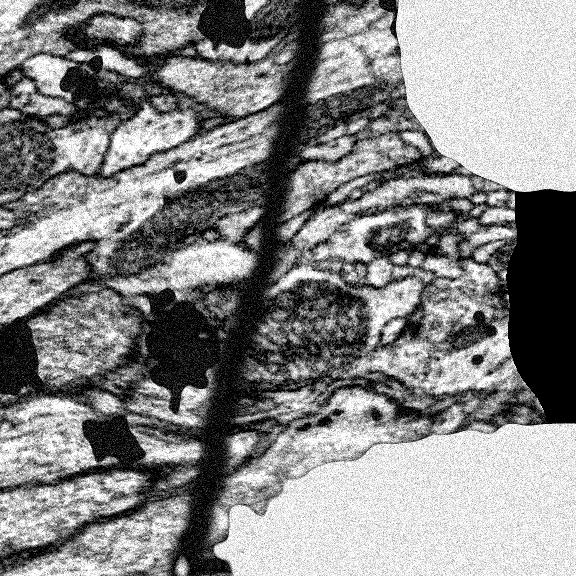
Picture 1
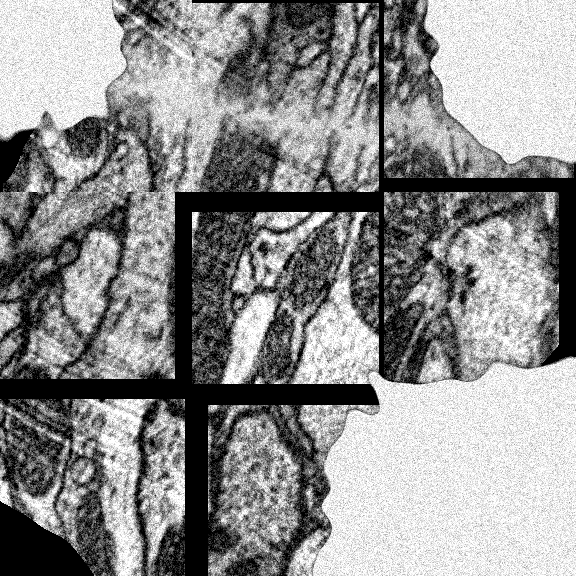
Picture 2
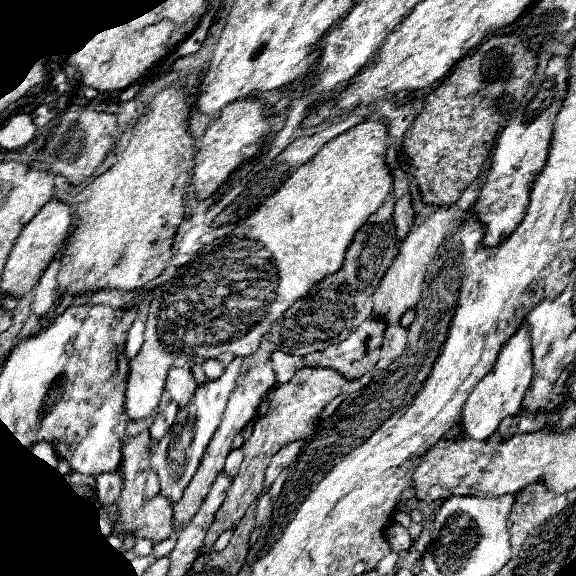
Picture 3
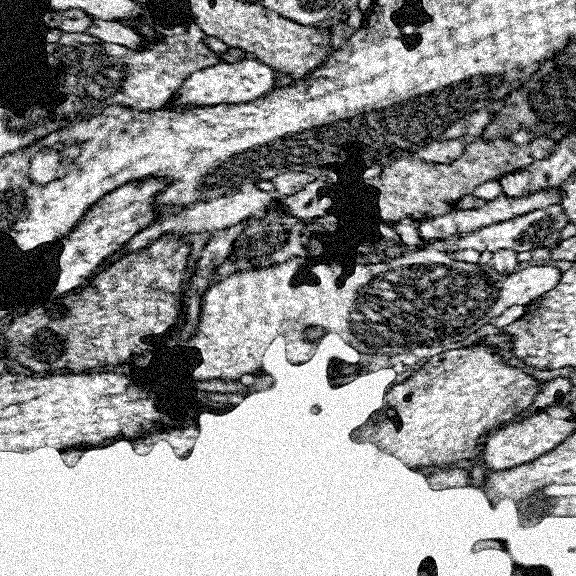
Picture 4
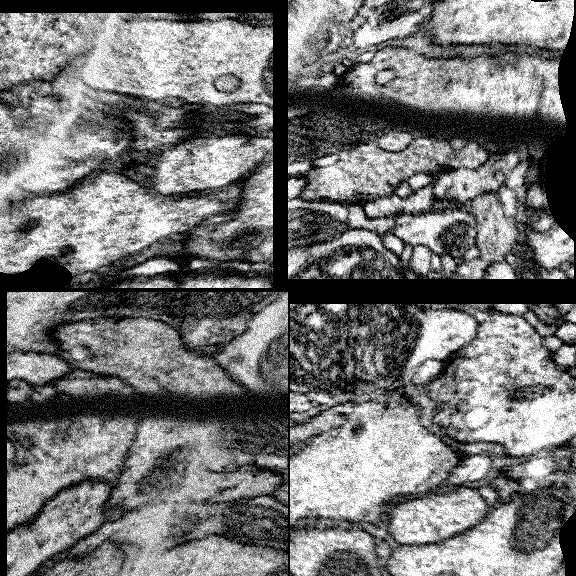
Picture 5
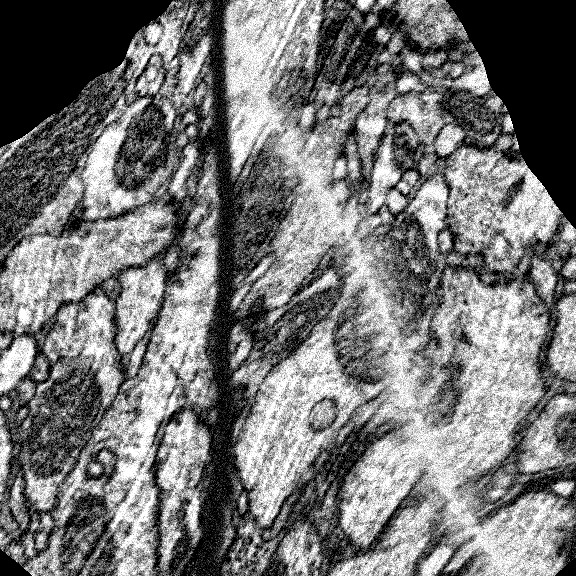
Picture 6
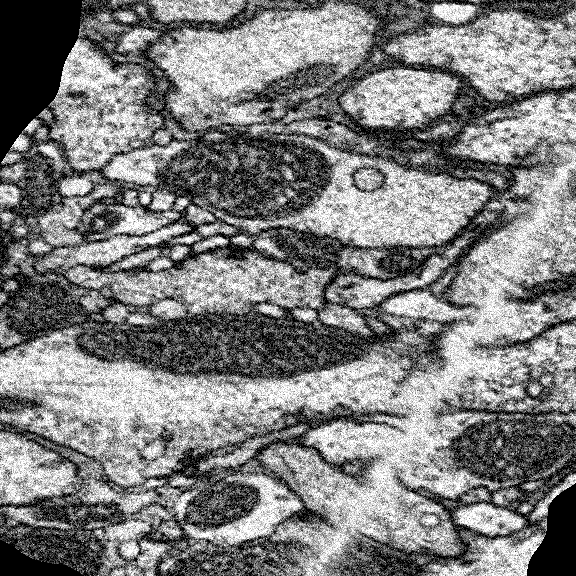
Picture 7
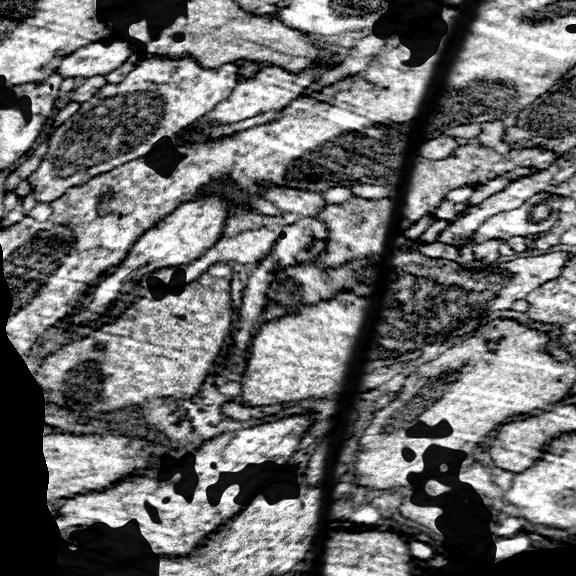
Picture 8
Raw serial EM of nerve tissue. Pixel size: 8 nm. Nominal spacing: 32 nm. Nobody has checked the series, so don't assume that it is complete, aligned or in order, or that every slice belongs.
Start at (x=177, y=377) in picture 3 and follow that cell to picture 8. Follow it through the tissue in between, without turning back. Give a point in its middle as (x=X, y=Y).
(x=487, y=253)

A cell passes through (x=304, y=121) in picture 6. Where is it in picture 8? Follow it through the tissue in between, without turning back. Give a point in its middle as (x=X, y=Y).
(x=492, y=134)

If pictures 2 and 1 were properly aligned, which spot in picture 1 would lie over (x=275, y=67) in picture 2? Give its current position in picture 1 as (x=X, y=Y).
(x=390, y=118)

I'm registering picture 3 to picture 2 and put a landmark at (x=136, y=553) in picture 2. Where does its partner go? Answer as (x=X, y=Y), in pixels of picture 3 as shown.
(x=568, y=117)

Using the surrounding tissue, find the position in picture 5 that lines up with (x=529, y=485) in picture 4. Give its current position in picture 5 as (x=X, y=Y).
(x=436, y=567)

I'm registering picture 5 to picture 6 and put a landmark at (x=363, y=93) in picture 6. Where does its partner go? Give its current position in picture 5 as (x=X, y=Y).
(x=482, y=159)

